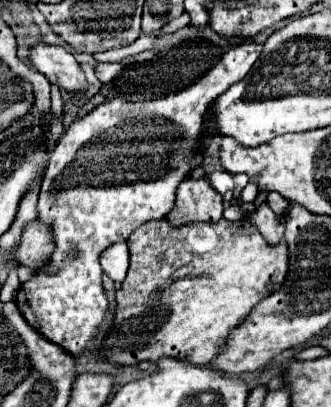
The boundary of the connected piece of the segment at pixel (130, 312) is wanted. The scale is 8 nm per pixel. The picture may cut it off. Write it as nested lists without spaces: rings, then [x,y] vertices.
[[[167,219],[147,221],[139,225],[127,239],[129,245],[129,271],[125,287],[115,295],[117,315],[115,325],[105,339],[105,355],[119,365],[135,365],[141,361],[157,361],[161,355],[189,359],[191,363],[211,363],[227,345],[229,333],[237,329],[251,309],[281,289],[289,269],[289,249],[285,239],[277,245],[265,241],[259,229],[247,219],[217,223],[187,223],[173,227]]]

